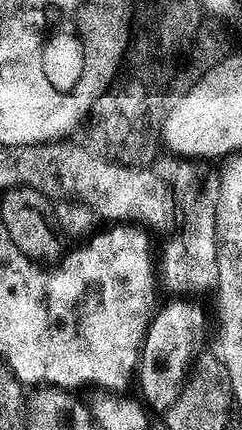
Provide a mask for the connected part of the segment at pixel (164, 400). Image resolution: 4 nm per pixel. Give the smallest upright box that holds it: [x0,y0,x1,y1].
[137,302,202,414]

